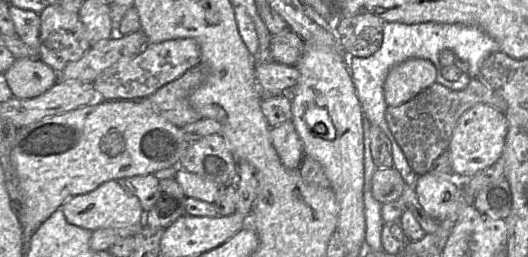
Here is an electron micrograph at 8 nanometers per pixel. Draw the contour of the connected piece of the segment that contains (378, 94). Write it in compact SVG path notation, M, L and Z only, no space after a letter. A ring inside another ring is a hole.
M384 22L383 40L377 52L369 57L350 56L350 71L356 92L365 118L380 128L387 136L393 158L393 167L401 174L406 185L414 186L417 175L410 167L402 149L391 134L385 119L387 103L384 97L384 83L389 71L396 65L409 59L426 59L432 62L437 70L436 82L453 90L461 91L470 83L471 78L478 78L482 62L491 53L499 51L498 43L482 29L463 24L444 24L423 22L418 24L403 24L398 22ZM444 49L451 50L456 56L465 59L469 64L468 73L463 73L456 81L443 77L439 55Z

